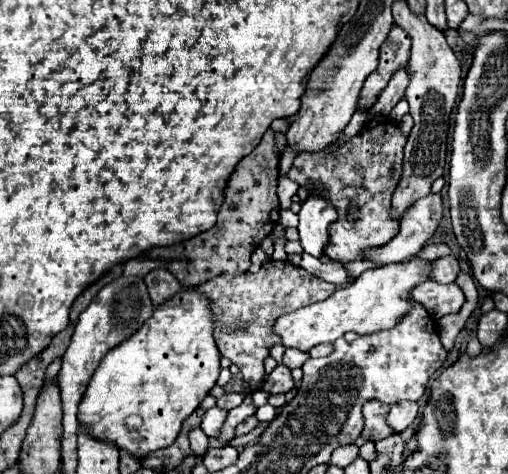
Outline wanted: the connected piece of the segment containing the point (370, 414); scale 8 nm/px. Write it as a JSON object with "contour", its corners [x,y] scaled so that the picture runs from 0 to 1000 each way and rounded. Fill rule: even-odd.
{"contour":[[[720,846],[713,859],[713,876],[717,876],[717,909],[713,909],[713,926],[756,926],[764,918],[772,918],[776,909],[760,897],[760,871],[764,871],[768,854],[748,850],[748,846]]]}

